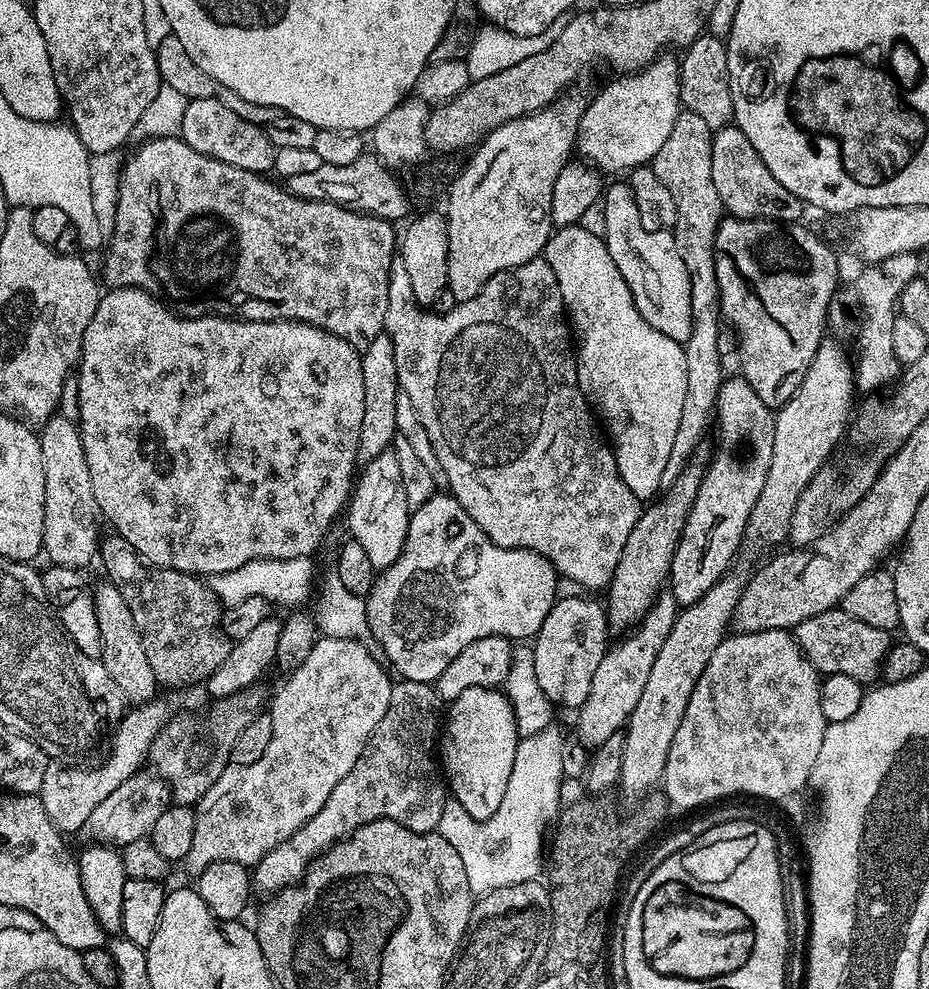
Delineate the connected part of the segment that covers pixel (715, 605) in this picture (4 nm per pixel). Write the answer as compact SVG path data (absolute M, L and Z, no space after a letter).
M739 566L733 567L717 584L710 586L698 602L679 609L670 634L666 634L666 642L662 642L662 650L658 650L658 658L654 658L654 667L642 689L642 698L638 698L638 706L634 706L624 728L625 750L622 752L618 792L626 799L643 801L649 795L648 787L663 781L670 742L674 742L674 734L678 734L682 714L686 714L686 702L690 702L690 694L698 678L702 678L706 662L710 662L714 650L718 650L725 636L729 635L732 615L748 578L747 571L743 572Z

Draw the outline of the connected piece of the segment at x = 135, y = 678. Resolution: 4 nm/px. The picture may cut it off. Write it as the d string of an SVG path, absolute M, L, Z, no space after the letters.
M101 580L97 588L91 589L94 614L98 614L98 628L102 630L102 654L98 658L106 666L106 674L114 678L114 686L118 686L120 695L129 705L148 704L151 700L157 699L158 685L154 678L154 670L150 670L150 662L146 659L142 638L134 626L130 606L126 606L126 598L118 594L111 580Z

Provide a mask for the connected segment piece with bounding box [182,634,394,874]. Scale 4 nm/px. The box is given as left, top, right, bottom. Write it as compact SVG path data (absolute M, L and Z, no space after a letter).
M321 635L310 654L306 654L306 662L287 677L288 681L277 690L273 700L271 697L274 734L270 738L270 746L266 746L266 754L250 766L229 766L222 778L218 778L218 782L214 782L214 786L210 786L210 790L206 790L206 794L194 805L194 839L190 854L186 854L182 862L192 874L206 870L210 862L255 866L266 853L286 842L286 838L314 818L314 814L322 810L326 798L334 794L334 786L338 786L338 782L354 770L354 762L358 762L370 734L374 734L378 722L382 722L382 714L386 714L386 706L390 706L394 683L389 669L379 659L376 661L371 650L360 643L359 639Z

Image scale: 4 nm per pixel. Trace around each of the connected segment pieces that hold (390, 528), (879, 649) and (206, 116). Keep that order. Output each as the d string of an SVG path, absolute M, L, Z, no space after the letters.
M391 450L378 454L363 465L346 505L346 520L351 539L366 550L370 566L378 570L388 568L402 554L410 509L406 506L406 490L402 490L402 474L398 471L398 458Z
M840 606L826 610L822 614L814 614L814 618L806 618L806 622L802 622L794 629L794 635L798 646L804 651L804 657L815 666L817 672L829 676L847 674L849 678L854 678L865 686L875 685L881 679L884 655L894 643L893 637L888 637L891 636L889 629L858 622L858 618L850 618L850 614L846 614Z
M214 98L188 101L178 135L190 146L194 146L198 154L206 154L218 162L226 162L230 166L261 174L272 172L277 149L270 142L267 131L259 124L246 122L246 118L238 118L238 114L230 110L230 106L222 106L222 102Z

